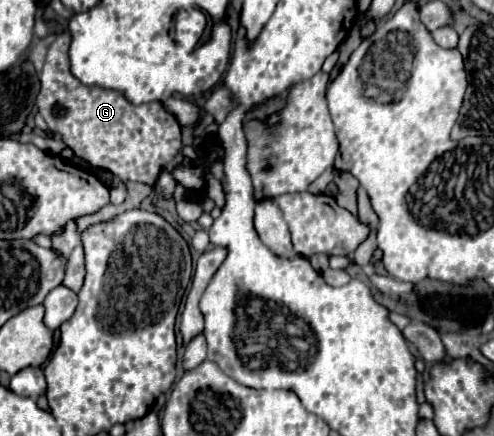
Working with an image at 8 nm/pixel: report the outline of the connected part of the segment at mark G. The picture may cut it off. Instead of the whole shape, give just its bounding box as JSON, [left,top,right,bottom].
[35,33,183,185]

